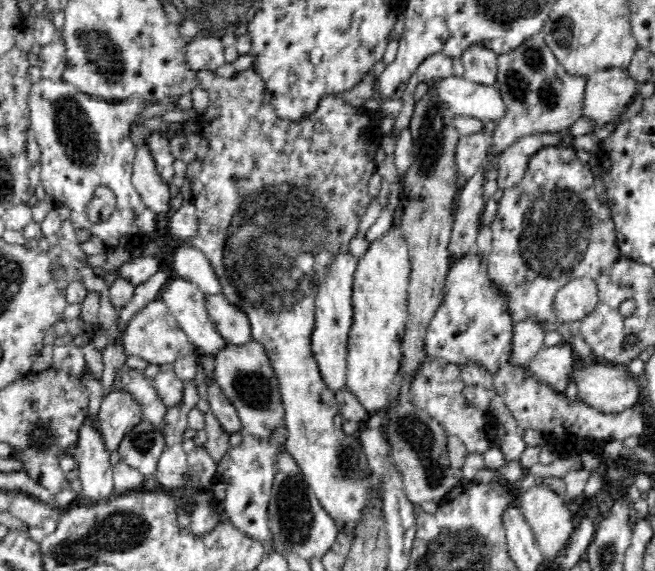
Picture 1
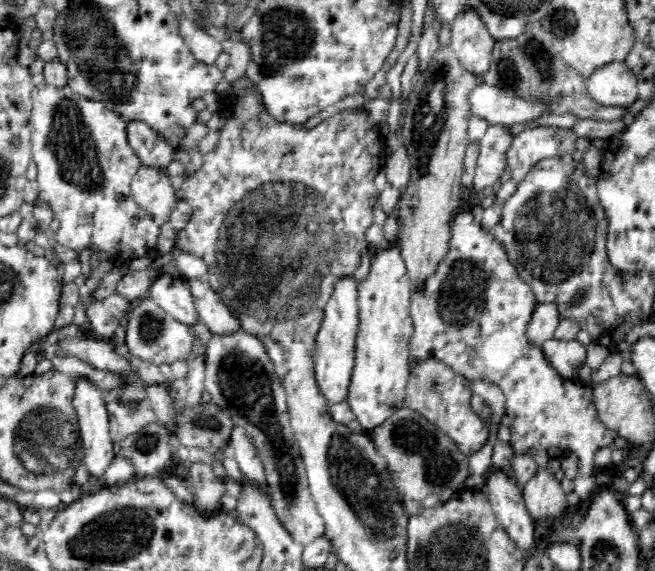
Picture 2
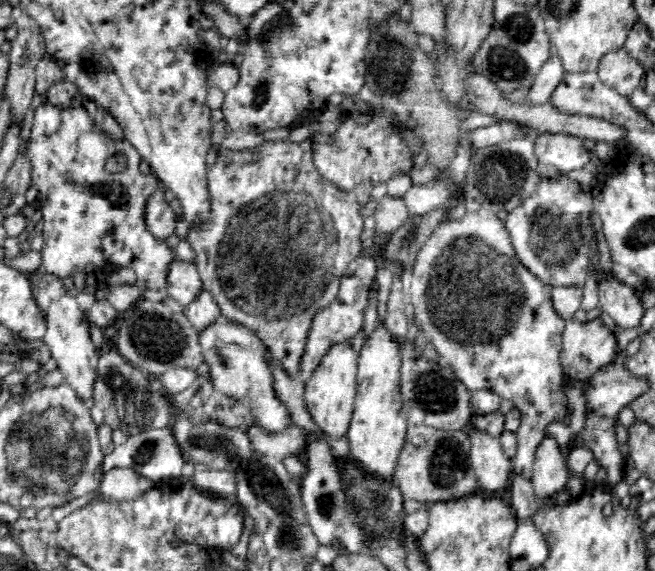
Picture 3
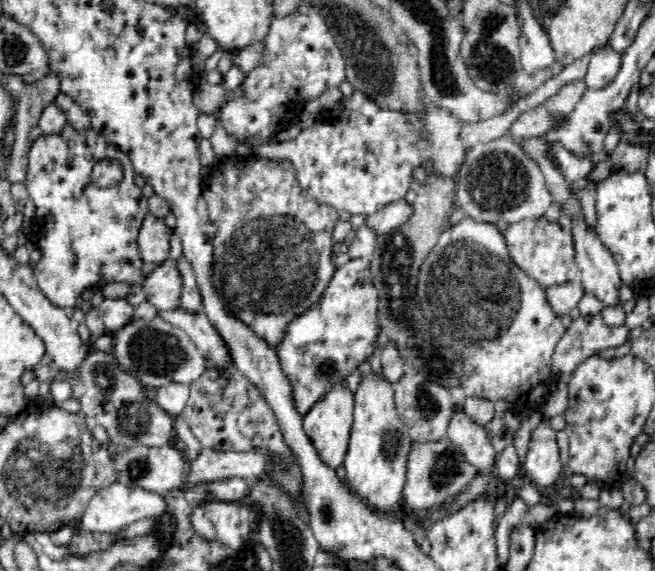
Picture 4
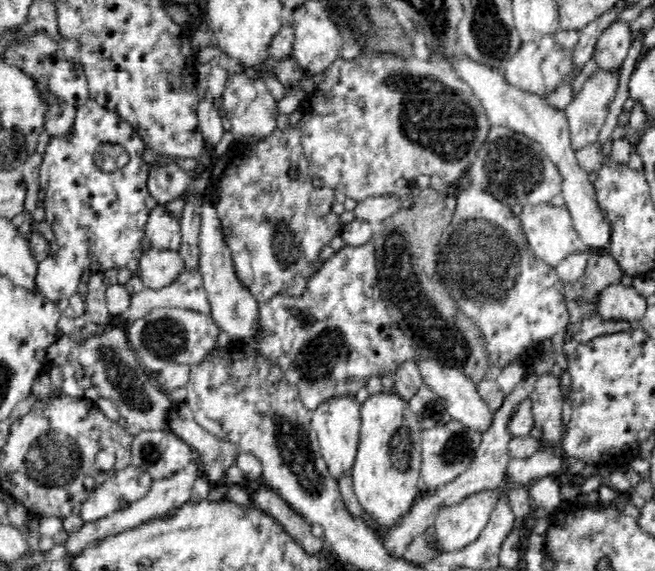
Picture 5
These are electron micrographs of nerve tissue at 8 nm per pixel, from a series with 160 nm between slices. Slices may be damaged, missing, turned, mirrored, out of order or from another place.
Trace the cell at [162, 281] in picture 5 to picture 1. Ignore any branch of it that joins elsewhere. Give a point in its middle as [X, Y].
[232, 323]

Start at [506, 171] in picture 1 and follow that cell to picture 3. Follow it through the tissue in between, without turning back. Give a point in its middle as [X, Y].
[568, 153]

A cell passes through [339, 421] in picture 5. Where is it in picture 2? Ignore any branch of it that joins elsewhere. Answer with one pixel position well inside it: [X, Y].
[335, 343]

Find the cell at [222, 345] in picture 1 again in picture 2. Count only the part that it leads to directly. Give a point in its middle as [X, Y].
[173, 294]

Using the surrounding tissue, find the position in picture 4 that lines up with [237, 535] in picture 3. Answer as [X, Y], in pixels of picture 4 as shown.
[237, 546]

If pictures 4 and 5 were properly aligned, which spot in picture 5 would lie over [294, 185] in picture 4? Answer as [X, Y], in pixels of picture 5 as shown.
[300, 166]

